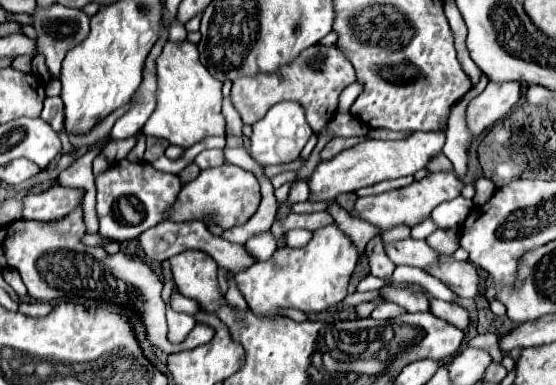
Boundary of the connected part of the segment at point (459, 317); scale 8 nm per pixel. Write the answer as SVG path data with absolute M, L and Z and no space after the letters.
M433 298L433 300L431 300L431 312L433 312L437 318L449 322L451 326L457 326L459 330L465 330L465 328L469 326L469 314L467 314L467 310L465 310L463 306L459 306L459 304L449 304L449 302L443 302L443 300Z

